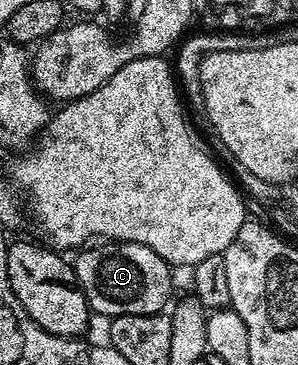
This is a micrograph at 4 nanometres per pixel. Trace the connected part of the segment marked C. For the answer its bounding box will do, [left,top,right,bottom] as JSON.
[75,241,173,317]

